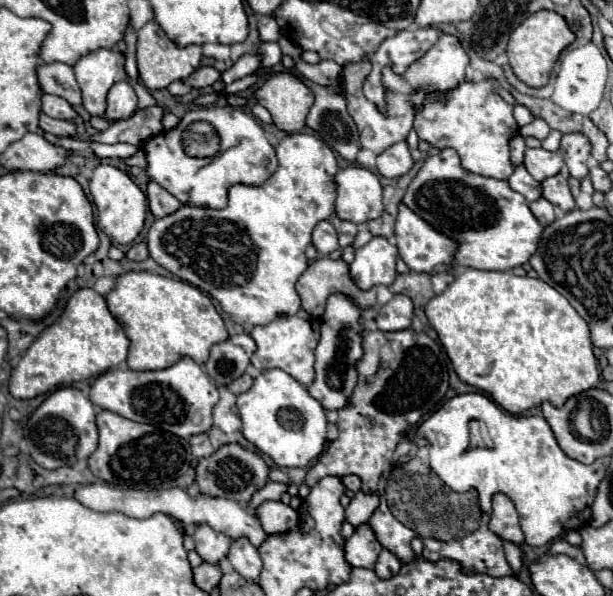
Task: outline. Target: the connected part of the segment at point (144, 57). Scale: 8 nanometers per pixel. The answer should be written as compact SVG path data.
M149 21L145 23L139 33L137 33L137 69L139 69L139 77L143 81L143 85L147 89L163 89L169 83L177 81L177 79L185 79L187 75L191 75L203 57L201 45L187 45L187 47L177 47L167 35L165 31L159 27L159 23Z

